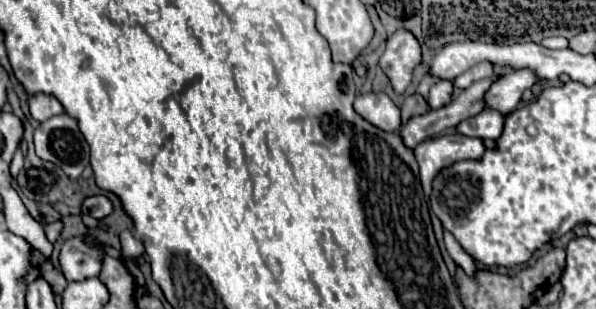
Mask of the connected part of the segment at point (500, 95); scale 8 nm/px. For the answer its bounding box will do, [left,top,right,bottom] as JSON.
[485,70,539,114]

